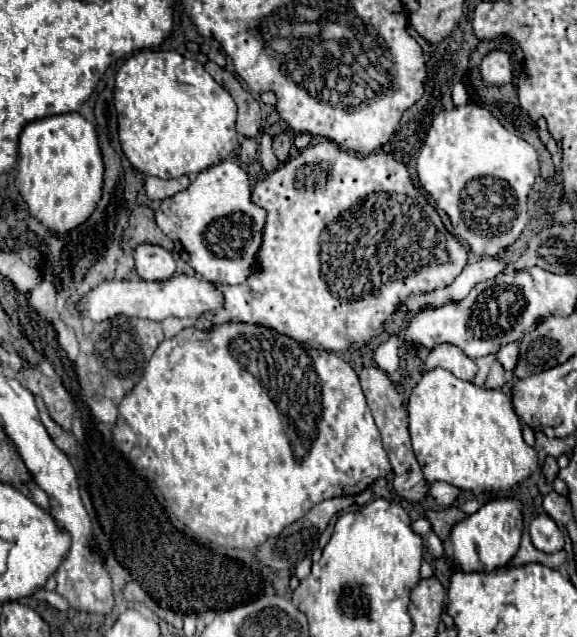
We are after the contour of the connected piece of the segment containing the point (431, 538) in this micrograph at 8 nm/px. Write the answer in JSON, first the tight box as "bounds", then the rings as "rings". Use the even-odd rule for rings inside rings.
{"bounds":[425,534,445,558],"rings":[[[427,534],[427,542],[425,542],[425,546],[427,546],[427,552],[429,552],[429,556],[431,558],[443,558],[445,556],[445,548],[443,548],[443,542],[437,538],[437,534]]]}

